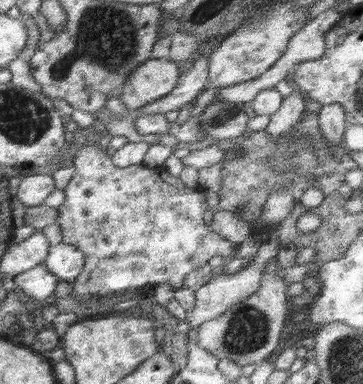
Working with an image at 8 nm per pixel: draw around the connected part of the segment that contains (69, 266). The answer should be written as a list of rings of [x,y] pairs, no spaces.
[[[61,242],[49,248],[48,256],[42,264],[62,282],[74,284],[82,271],[82,264],[86,264],[86,254],[73,244]]]

